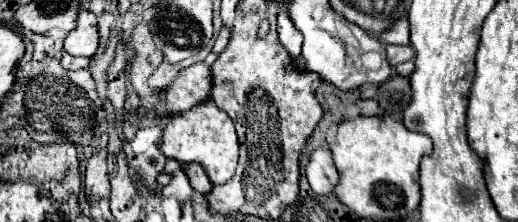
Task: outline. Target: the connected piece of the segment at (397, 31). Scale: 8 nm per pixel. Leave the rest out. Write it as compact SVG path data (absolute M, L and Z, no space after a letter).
M407 17L397 19L391 27L387 27L387 29L381 31L381 33L377 33L377 39L379 39L383 45L389 45L389 43L407 45L407 43L409 43L409 19L407 19Z

